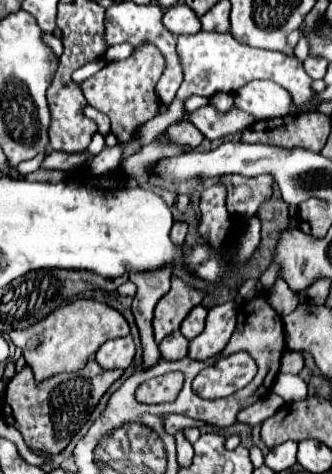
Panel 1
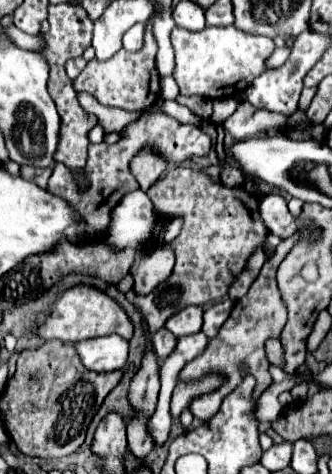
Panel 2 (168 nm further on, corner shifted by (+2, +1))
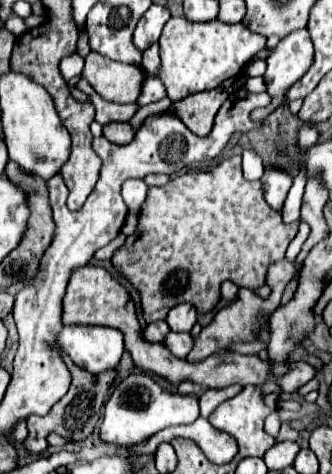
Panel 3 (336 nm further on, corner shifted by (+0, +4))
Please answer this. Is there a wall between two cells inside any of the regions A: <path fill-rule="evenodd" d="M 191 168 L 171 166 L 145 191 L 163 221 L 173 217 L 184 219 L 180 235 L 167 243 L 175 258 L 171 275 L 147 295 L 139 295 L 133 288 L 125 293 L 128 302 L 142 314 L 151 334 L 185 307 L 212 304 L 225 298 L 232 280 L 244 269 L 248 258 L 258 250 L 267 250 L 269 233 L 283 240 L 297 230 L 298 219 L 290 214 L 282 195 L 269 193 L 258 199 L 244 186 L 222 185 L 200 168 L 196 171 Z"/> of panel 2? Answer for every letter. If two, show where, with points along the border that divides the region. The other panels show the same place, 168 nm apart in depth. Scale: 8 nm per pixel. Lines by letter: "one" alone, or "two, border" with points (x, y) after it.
A: two, border (261, 199), (258, 203), (258, 210), (269, 232)

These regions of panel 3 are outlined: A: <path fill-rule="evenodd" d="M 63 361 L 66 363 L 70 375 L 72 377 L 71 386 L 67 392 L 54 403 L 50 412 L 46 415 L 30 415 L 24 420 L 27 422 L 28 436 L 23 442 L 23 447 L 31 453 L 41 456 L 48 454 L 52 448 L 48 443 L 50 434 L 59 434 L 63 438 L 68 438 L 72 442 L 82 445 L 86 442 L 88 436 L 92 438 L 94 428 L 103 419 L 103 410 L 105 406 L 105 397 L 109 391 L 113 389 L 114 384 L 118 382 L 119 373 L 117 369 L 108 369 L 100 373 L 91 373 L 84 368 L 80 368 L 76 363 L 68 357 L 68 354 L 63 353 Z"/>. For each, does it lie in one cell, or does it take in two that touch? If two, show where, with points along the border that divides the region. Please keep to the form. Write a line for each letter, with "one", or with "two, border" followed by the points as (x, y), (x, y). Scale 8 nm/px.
A: one

